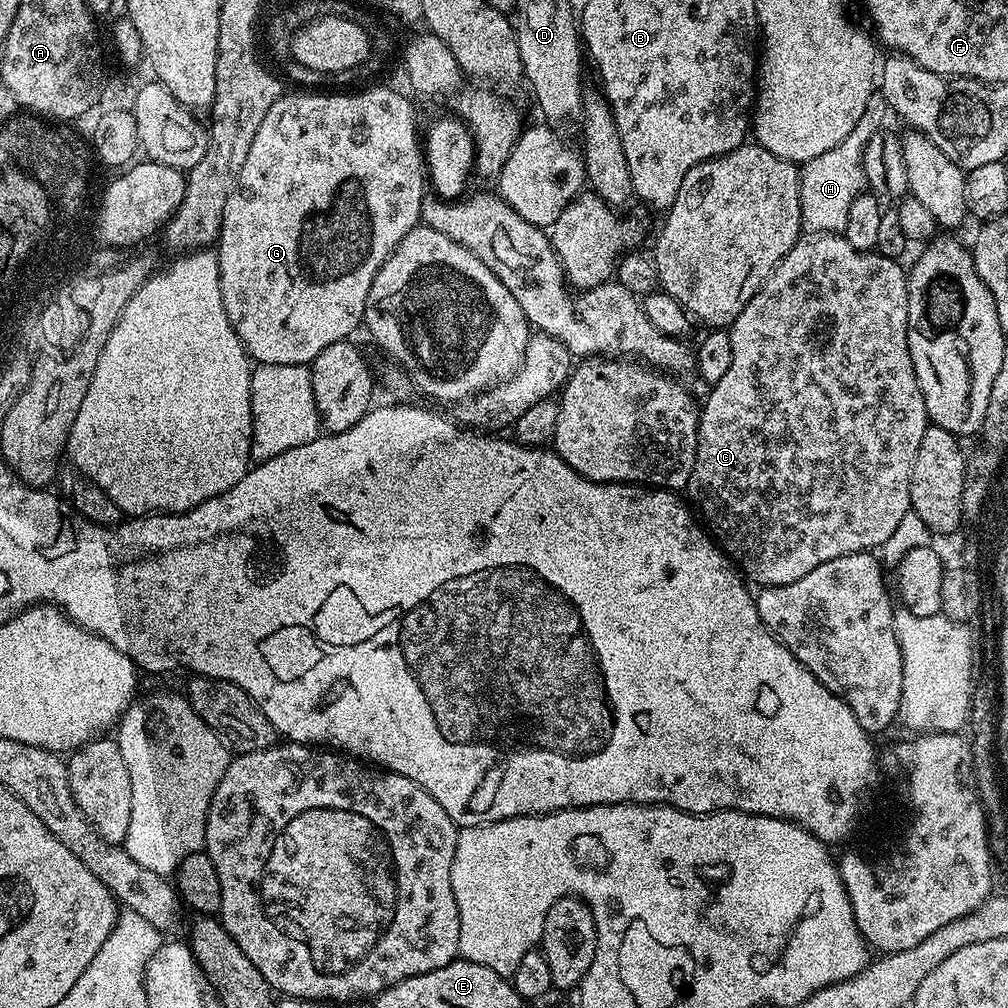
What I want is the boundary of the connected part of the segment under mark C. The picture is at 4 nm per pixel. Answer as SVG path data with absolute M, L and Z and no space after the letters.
M812 234L807 238L802 238L790 250L790 254L786 254L786 258L782 258L782 262L778 262L778 266L772 271L770 278L766 278L766 282L760 287L758 294L754 294L754 298L750 298L750 302L746 302L746 310L742 310L742 314L738 314L736 321L731 324L730 346L734 349L734 358L730 362L730 370L726 370L722 382L711 385L709 392L712 393L709 394L708 401L705 404L703 401L702 407L699 409L700 425L698 426L694 470L690 474L686 489L687 495L692 495L693 501L691 500L691 503L694 508L694 503L696 503L697 509L695 508L695 511L699 513L702 520L702 515L704 515L705 521L703 520L703 523L706 525L707 531L715 537L720 547L734 561L735 567L753 585L756 583L756 586L770 588L798 582L798 578L806 578L806 574L810 574L810 570L814 570L817 566L822 566L822 562L830 562L834 558L842 558L846 554L879 549L894 534L894 530L898 529L903 516L912 507L910 502L910 474L914 470L914 458L918 458L918 445L922 442L922 434L926 434L926 430L930 427L926 402L922 398L922 390L918 386L918 378L914 374L914 362L910 358L910 346L908 345L908 274L905 265L900 265L900 262L897 262L893 257L881 256L875 250L870 252L854 250L854 246L850 246L850 242L846 242L846 238L842 234Z

